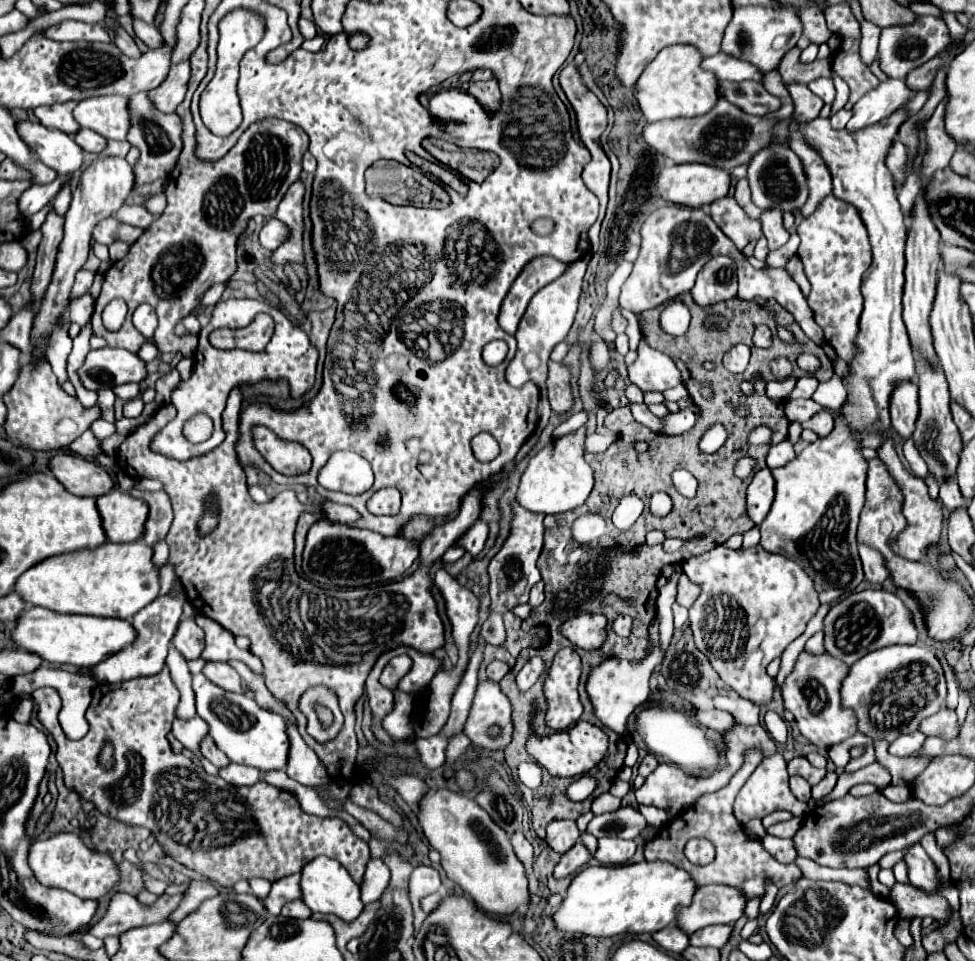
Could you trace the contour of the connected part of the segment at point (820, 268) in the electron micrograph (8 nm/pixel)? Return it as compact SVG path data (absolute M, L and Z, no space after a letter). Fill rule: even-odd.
M828 195L818 211L798 225L798 237L798 257L802 259L804 273L812 285L808 307L814 313L814 321L822 327L824 339L832 345L836 355L852 363L852 359L858 355L856 335L858 319L862 313L860 283L872 261L866 227L852 205L836 199L834 195Z

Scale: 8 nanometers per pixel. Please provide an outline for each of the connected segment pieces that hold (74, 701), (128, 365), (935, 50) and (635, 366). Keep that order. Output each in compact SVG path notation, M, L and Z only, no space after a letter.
M42 665L36 671L26 673L26 675L18 675L18 677L10 679L9 682L12 682L10 691L14 693L14 697L28 697L36 689L40 689L40 687L54 687L54 689L58 689L58 695L62 699L62 707L58 719L64 733L71 740L79 740L88 733L88 723L84 719L84 713L86 713L86 709L88 709L88 705L92 701L92 689L96 685L94 679L82 677L82 675L74 673L74 671L68 673L68 671L62 671L62 669L54 669L54 667Z
M104 347L90 351L86 363L78 371L86 389L98 391L100 387L114 387L122 383L140 383L146 379L146 363L142 365L136 353L126 349Z
M920 15L910 25L892 25L892 27L886 27L880 31L878 61L880 61L882 71L888 77L904 79L912 69L924 65L928 59L932 59L934 55L944 51L948 43L950 43L950 33L946 29L946 23L940 17Z
M642 338L636 360L627 367L631 383L638 385L642 393L666 391L682 383L681 373L674 361L664 353L650 347Z

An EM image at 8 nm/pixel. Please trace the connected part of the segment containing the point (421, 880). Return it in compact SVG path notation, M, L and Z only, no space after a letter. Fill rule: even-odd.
M420 865L420 867L416 867L412 871L412 877L410 877L410 899L412 899L412 905L414 905L414 927L416 927L416 931L420 929L422 921L426 919L426 913L420 909L420 897L426 897L428 893L438 891L440 885L442 885L440 873L434 867Z

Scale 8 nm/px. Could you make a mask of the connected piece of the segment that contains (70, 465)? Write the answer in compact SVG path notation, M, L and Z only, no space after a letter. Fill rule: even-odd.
M56 453L50 469L66 491L78 497L100 497L114 489L114 481L102 465L72 453Z

